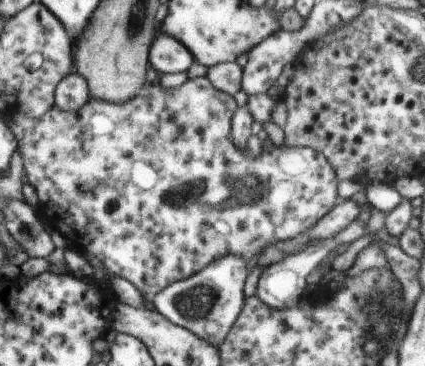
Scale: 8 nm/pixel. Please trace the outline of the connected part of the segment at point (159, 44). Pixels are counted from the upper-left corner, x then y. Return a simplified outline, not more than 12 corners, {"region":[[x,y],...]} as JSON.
{"region":[[165,33],[155,38],[150,57],[163,74],[186,72],[194,55]]}

